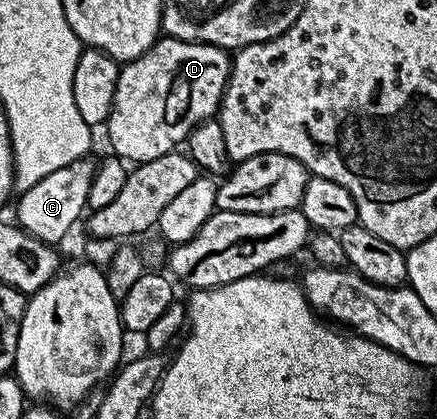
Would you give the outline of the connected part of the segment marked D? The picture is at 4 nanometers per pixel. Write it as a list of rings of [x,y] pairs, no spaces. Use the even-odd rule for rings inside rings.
[[[163,35],[140,58],[125,61],[118,69],[116,94],[112,98],[112,110],[107,118],[104,131],[110,139],[113,155],[137,166],[152,162],[164,154],[175,151],[190,139],[190,131],[205,120],[217,117],[222,107],[222,95],[230,77],[231,53],[215,44],[196,44],[192,40],[177,40]]]

